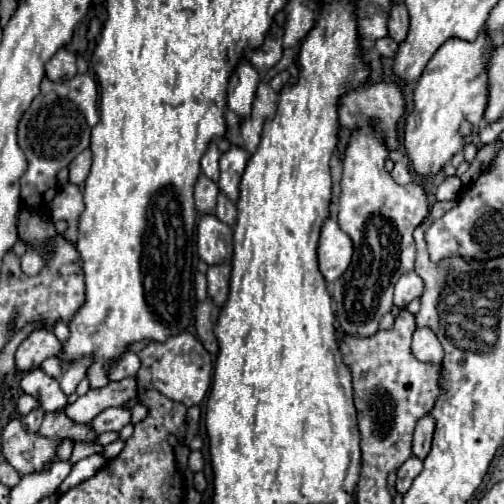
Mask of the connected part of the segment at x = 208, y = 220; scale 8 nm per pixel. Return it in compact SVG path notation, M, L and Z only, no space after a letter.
M206 214L198 222L196 232L198 256L208 264L220 264L220 260L232 260L232 228L220 222L214 214Z

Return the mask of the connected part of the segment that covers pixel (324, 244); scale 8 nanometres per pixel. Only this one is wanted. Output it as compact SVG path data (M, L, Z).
M328 218L320 232L320 246L318 246L318 262L320 272L324 274L326 282L338 280L350 260L352 260L352 240L348 240L348 234L342 232L338 222L334 218Z

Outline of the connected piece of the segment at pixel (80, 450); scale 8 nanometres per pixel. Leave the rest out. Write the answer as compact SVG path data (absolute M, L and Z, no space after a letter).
M78 442L78 444L74 444L74 452L70 456L70 462L78 462L78 460L92 456L92 454L102 454L102 450L104 450L102 444L82 444L82 442Z

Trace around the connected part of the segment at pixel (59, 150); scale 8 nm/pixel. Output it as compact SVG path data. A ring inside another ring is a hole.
M76 74L68 82L42 80L42 92L34 98L32 108L24 112L18 128L18 142L26 154L28 168L22 176L20 198L24 204L52 200L56 194L56 174L68 166L76 154L90 146L90 130L98 122L98 86L92 74Z

